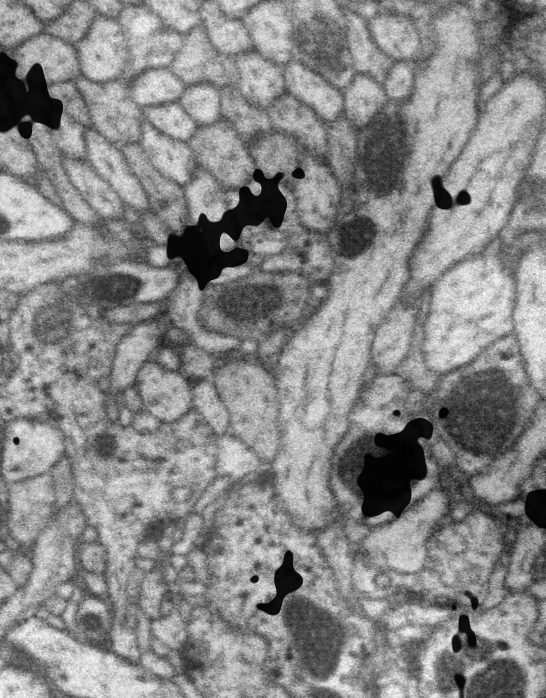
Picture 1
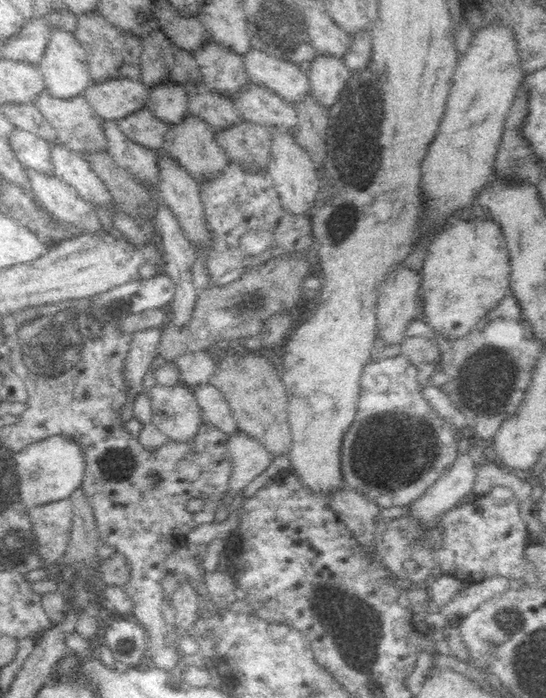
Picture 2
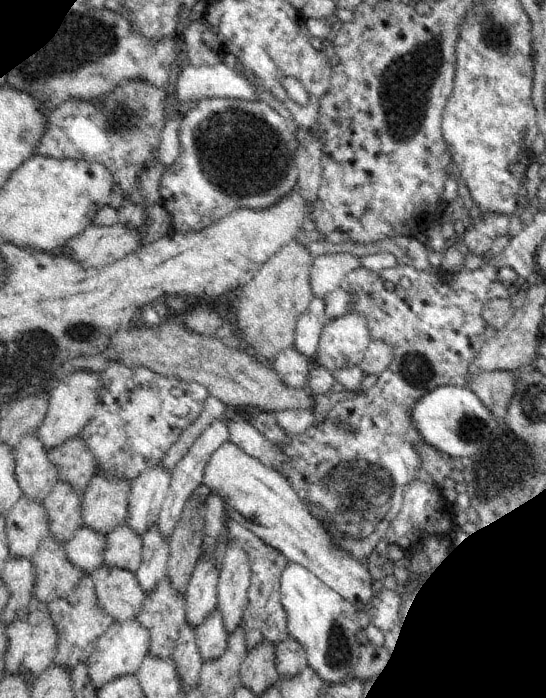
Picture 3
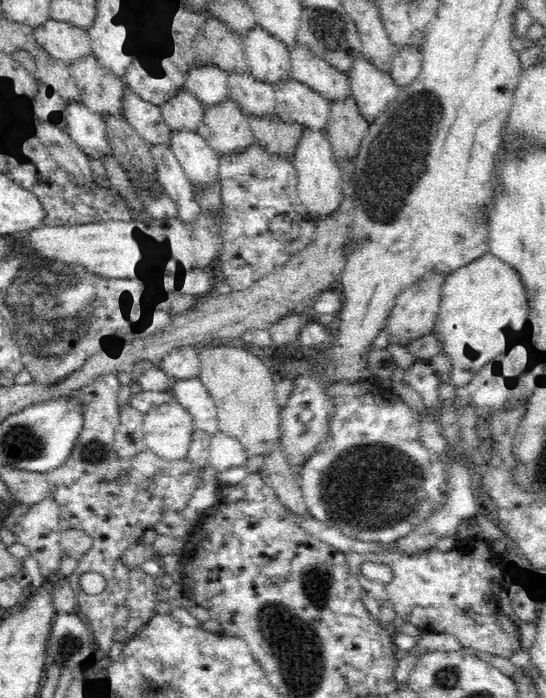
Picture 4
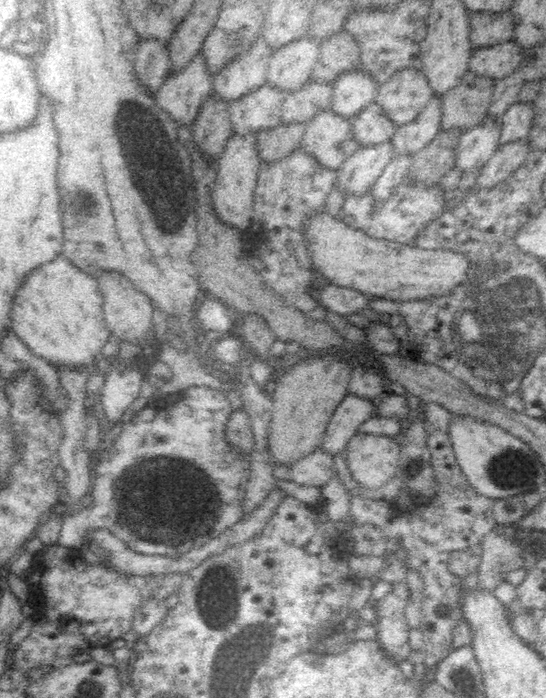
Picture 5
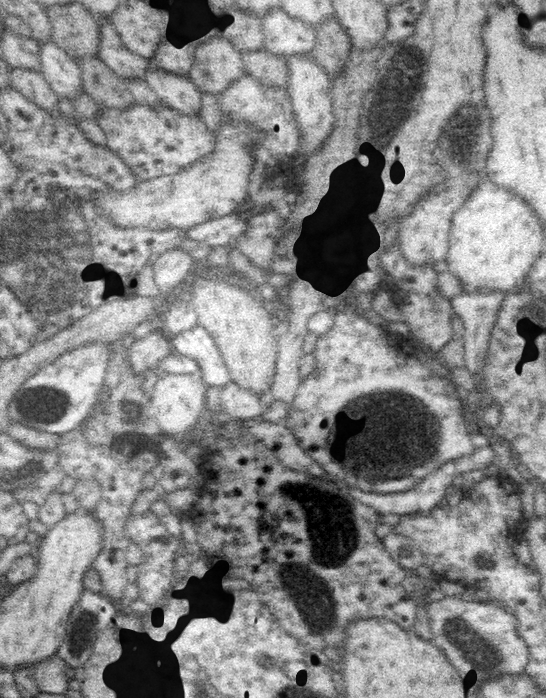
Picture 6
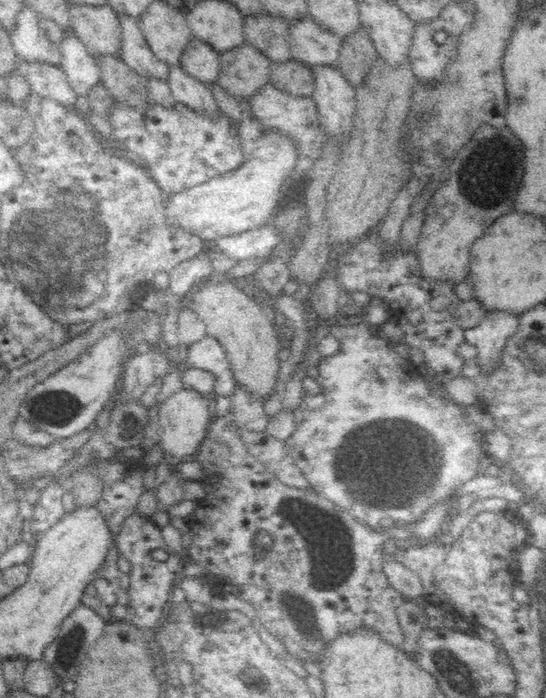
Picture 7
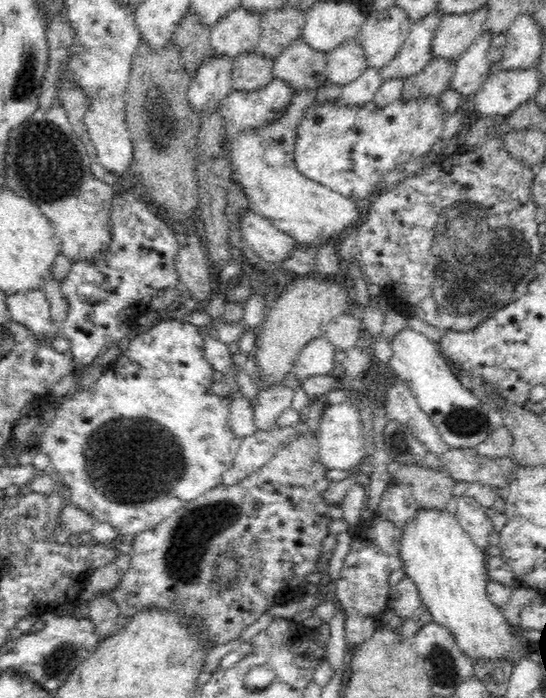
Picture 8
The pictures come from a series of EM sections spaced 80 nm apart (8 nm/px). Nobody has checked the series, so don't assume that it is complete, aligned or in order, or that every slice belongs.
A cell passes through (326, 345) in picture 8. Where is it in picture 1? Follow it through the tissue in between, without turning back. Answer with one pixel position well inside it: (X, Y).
(207, 402)

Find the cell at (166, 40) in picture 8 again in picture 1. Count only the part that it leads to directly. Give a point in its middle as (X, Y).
(363, 100)

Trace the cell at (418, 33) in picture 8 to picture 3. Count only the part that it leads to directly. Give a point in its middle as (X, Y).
(150, 573)

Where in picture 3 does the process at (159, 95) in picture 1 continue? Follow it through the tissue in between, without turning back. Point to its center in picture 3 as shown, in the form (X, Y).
(119, 594)

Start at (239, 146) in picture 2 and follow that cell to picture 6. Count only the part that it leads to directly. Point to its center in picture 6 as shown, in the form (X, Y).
(273, 71)

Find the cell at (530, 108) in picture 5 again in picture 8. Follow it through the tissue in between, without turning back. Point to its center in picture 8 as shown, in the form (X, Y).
(524, 41)

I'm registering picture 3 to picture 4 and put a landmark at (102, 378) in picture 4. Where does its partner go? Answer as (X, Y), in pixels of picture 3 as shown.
(359, 418)

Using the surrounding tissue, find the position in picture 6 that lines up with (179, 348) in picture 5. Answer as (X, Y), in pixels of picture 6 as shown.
(369, 284)

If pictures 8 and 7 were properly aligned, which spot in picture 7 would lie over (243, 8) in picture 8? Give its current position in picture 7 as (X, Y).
(305, 5)

